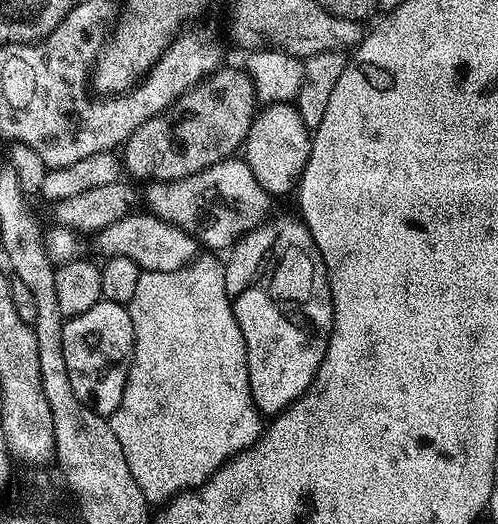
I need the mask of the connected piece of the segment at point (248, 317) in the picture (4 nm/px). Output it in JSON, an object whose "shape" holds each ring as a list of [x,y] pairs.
{"shape":[[[280,218],[277,222],[269,220],[257,230],[251,230],[231,247],[224,267],[226,292],[232,300],[234,320],[246,344],[252,403],[264,416],[283,413],[291,402],[306,393],[326,356],[326,348],[332,335],[332,289],[328,283],[324,261],[307,226],[303,221],[295,221],[291,222],[288,218]]]}

